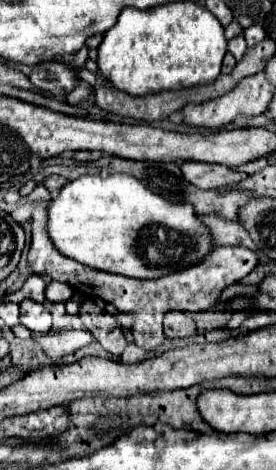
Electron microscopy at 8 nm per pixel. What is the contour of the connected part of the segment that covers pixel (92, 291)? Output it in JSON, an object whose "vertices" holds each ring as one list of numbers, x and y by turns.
{"vertices":[[35,208,31,228,33,228,33,240,27,254,27,266,29,272,35,276,49,276,51,280,65,282,69,286,77,286,77,292,81,298,101,298,109,304,113,304,121,314,129,314,135,324,131,328,135,344,143,350,155,350,163,342,163,314,169,310,177,311,204,311,215,308,219,304,221,292,243,280,255,266,257,266,257,254,253,250,241,248,241,246,217,246,213,248,201,262,193,264,191,268,183,268,183,272,171,272,169,276,161,276,157,280,135,280,127,276,117,276,109,272,99,272,93,268,87,268,71,258,61,256,49,236,45,234,45,222,47,210]]}

